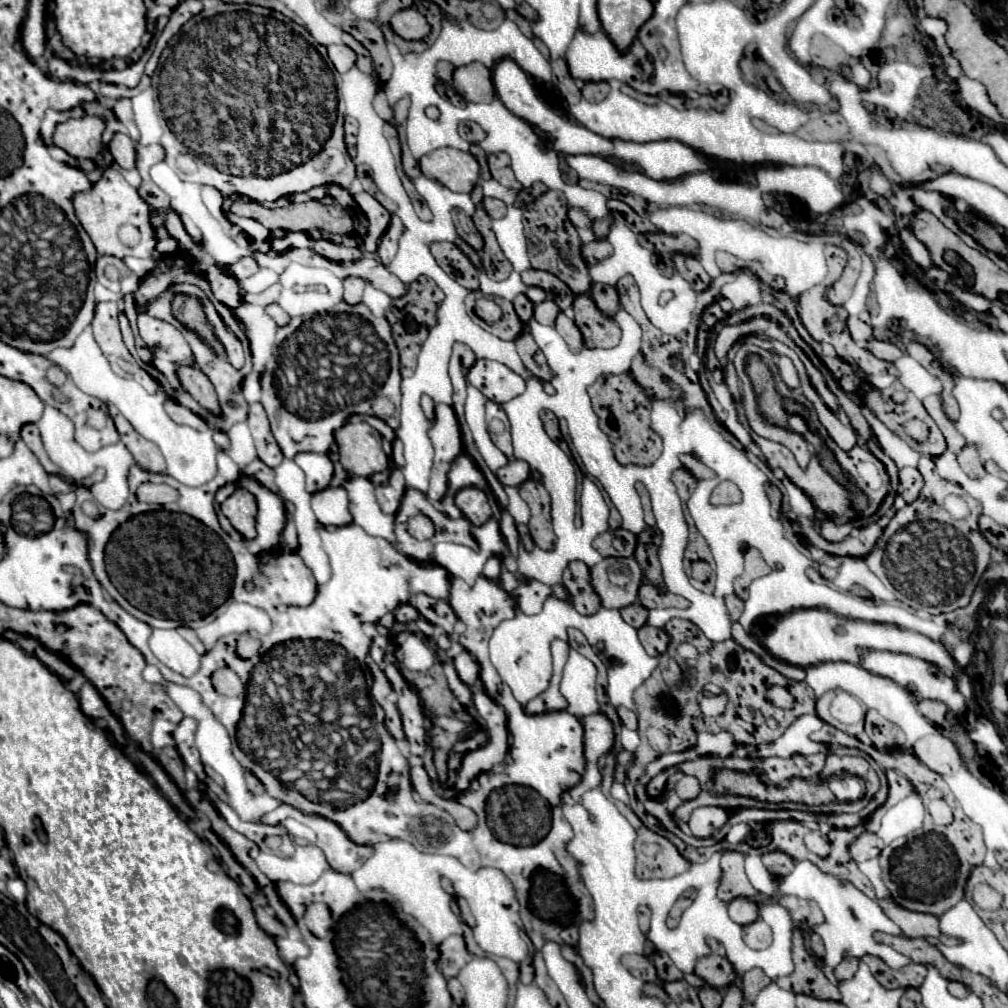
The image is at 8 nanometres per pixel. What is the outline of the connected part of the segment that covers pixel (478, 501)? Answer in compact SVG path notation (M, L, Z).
M462 488L456 494L454 502L460 508L462 516L474 526L482 526L492 516L492 508L488 504L488 498L478 488Z

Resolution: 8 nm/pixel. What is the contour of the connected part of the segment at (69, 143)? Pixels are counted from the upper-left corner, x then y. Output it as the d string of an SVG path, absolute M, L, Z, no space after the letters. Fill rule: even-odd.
M98 116L70 118L56 126L54 144L74 158L94 160L102 150L104 120Z

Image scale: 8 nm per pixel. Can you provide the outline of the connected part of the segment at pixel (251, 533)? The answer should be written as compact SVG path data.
M238 488L232 496L228 496L222 504L220 510L224 512L224 516L230 520L230 524L246 538L252 540L256 536L256 498Z

